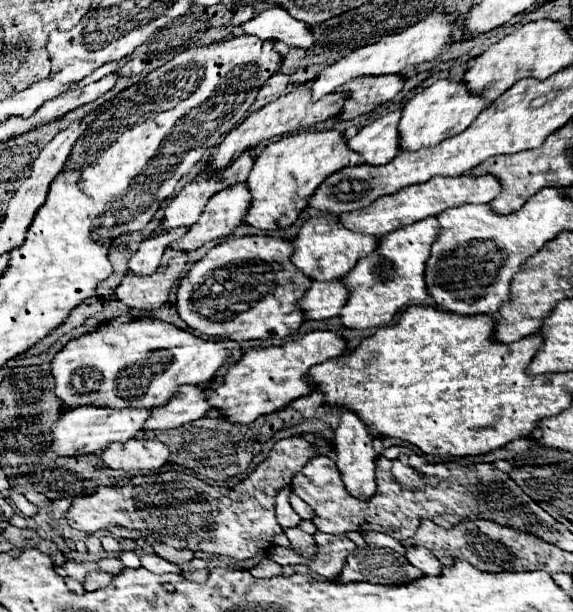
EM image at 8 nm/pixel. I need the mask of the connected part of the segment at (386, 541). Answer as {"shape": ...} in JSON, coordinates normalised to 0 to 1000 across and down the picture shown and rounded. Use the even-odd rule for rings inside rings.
{"shape":[[[646,868],[635,871],[635,881],[647,894],[675,894],[688,897],[688,900],[698,900],[698,904],[705,900],[705,894],[702,894],[702,889],[696,884],[672,871]]]}

